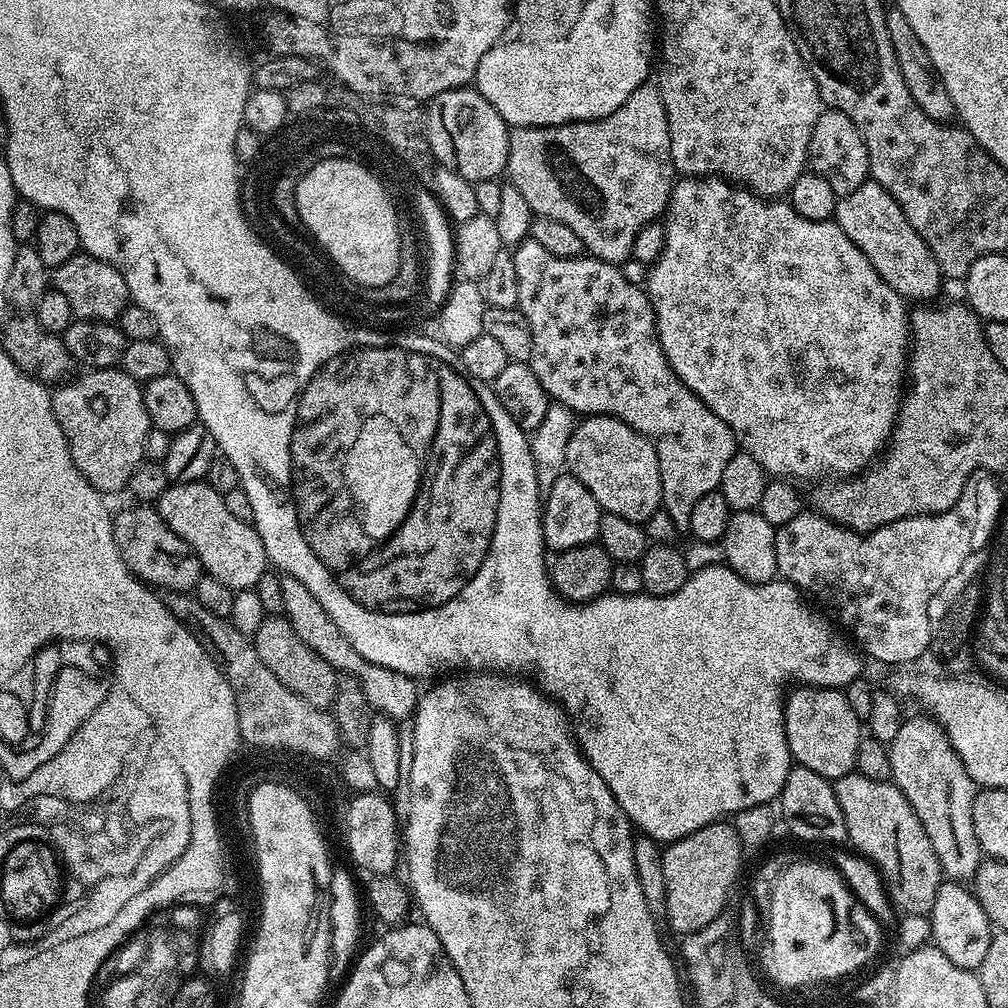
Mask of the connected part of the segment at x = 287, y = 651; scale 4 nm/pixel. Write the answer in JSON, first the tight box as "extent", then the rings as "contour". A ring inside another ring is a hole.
{"extent":[254,615,338,710],"contour":[[[265,615],[262,626],[258,626],[256,631],[254,643],[258,650],[258,658],[262,658],[262,662],[266,662],[266,670],[270,670],[270,674],[274,674],[274,678],[278,678],[278,682],[282,682],[287,688],[294,690],[294,694],[298,694],[298,698],[310,702],[310,706],[325,710],[331,709],[338,674],[327,662],[318,658],[318,654],[314,654],[314,650],[310,650],[310,646],[306,646],[306,642],[302,642],[302,638],[298,638],[298,634],[294,634],[294,626],[290,626],[287,618]]]}

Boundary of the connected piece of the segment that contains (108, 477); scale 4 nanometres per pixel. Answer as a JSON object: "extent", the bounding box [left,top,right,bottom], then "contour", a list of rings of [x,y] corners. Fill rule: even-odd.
{"extent":[52,367,150,494],"contour":[[[119,367],[114,368],[98,368],[88,370],[83,373],[85,376],[81,380],[77,378],[69,379],[67,382],[59,385],[60,389],[52,392],[52,409],[54,410],[54,418],[58,418],[58,422],[62,426],[62,434],[66,434],[66,442],[70,450],[70,458],[74,458],[74,466],[78,466],[78,470],[86,478],[86,482],[90,482],[90,486],[94,486],[100,493],[109,494],[108,492],[124,492],[128,487],[130,478],[134,474],[134,470],[144,460],[144,447],[146,446],[146,434],[150,427],[148,415],[146,414],[146,402],[144,401],[144,389],[142,384],[132,377],[128,377],[126,373],[121,371]]]}

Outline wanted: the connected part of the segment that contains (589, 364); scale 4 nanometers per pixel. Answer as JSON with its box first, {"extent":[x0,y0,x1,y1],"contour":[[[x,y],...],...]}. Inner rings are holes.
{"extent":[512,238,737,530],"contour":[[[531,238],[517,244],[512,252],[518,274],[518,307],[534,338],[531,366],[542,382],[542,390],[555,403],[565,404],[584,416],[613,416],[638,430],[654,446],[662,478],[663,511],[674,518],[674,526],[687,530],[690,513],[706,494],[717,491],[726,462],[737,452],[736,435],[674,374],[656,337],[656,315],[648,293],[627,280],[615,264],[597,260],[591,254],[560,258]]]}

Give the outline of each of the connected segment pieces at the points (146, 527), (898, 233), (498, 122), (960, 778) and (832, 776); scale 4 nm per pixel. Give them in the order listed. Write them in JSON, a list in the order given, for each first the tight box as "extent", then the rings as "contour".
[{"extent":[112,506,202,593],"contour":[[[132,506],[115,513],[112,529],[114,542],[122,562],[133,573],[137,580],[143,581],[153,589],[164,588],[165,593],[191,593],[202,575],[200,560],[194,550],[170,526],[166,526],[159,511],[152,506]]]},{"extent":[836,178,942,302],"contour":[[[869,178],[858,190],[839,197],[836,201],[836,225],[866,254],[870,266],[899,296],[912,302],[932,302],[940,292],[942,273],[930,246],[910,226],[902,206],[884,187]]]},{"extent":[426,87,510,182],"contour":[[[475,87],[451,88],[435,96],[426,108],[426,125],[429,148],[439,167],[454,170],[473,182],[505,175],[510,126]]]},{"extent":[888,715,982,882],"contour":[[[909,715],[888,745],[891,781],[906,794],[906,802],[918,814],[918,822],[922,822],[934,854],[938,854],[941,873],[949,881],[968,882],[976,875],[982,859],[980,843],[974,834],[974,798],[978,786],[966,774],[966,766],[962,766],[962,758],[958,758],[943,726],[924,716]]]},{"extent":[784,686,862,782],"contour":[[[796,686],[784,701],[784,729],[793,761],[806,770],[814,770],[829,782],[850,774],[856,766],[862,739],[862,722],[850,710],[850,702],[838,688]]]}]

